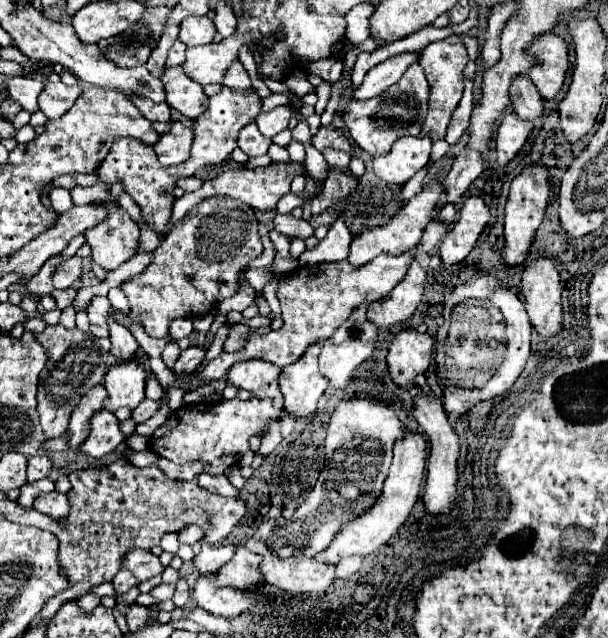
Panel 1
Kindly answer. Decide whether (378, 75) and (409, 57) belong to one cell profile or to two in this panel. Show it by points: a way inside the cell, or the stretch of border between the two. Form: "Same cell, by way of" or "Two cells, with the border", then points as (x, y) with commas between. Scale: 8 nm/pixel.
Same cell, by way of (395, 68)

